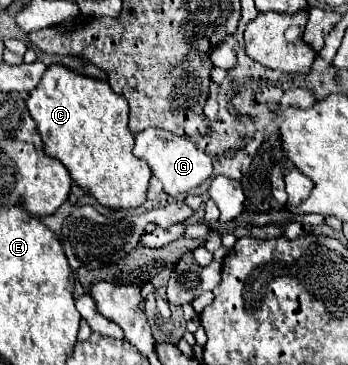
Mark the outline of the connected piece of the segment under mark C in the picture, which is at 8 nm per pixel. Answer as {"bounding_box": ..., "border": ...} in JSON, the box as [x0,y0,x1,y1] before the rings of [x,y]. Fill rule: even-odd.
{"bounding_box":[26,64,152,208],"border":[[[50,64],[42,82],[30,92],[26,106],[44,138],[46,154],[60,160],[74,182],[108,208],[136,208],[146,200],[152,172],[134,158],[134,136],[128,128],[128,102],[112,92],[108,80],[78,74]]]}

